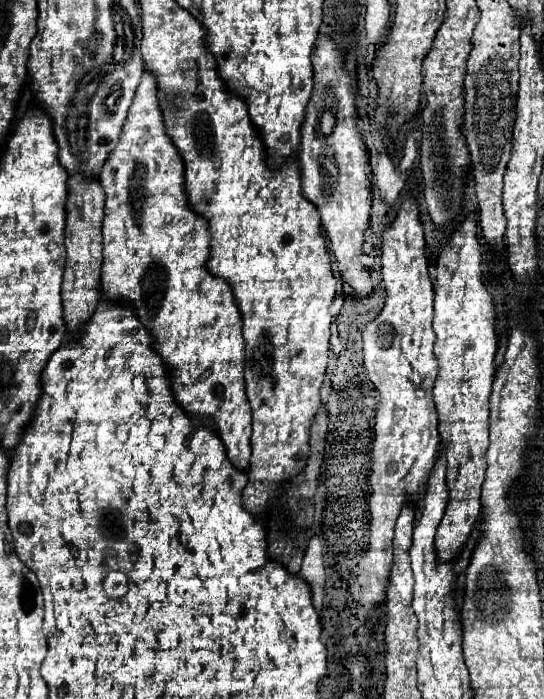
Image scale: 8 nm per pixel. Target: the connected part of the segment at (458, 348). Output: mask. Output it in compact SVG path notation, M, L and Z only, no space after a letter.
M475 215L467 217L461 227L453 233L451 239L443 243L439 261L435 265L435 317L433 317L433 331L435 331L435 347L433 353L439 361L439 375L433 387L433 403L437 409L439 419L439 437L441 437L441 453L447 459L447 489L449 501L445 507L445 515L437 529L435 537L435 551L437 563L451 563L463 551L465 543L469 541L475 523L481 517L481 485L485 479L485 453L489 447L489 395L495 377L495 351L497 351L497 337L493 331L495 311L491 293L485 289L481 281L481 245L477 239L477 221Z

